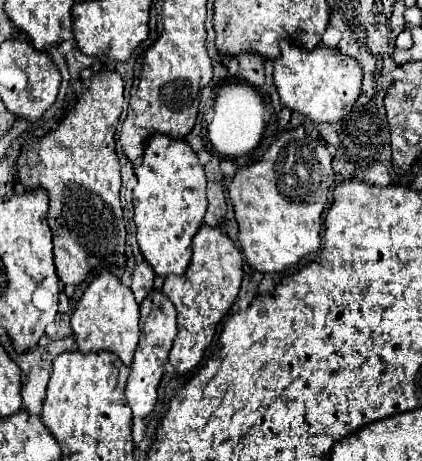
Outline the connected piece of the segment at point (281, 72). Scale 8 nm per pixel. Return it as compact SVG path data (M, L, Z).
M288 38L281 39L279 45L281 56L273 60L273 80L281 104L309 116L313 122L339 122L361 94L363 70L357 60L327 46L317 46L311 52L289 44Z

